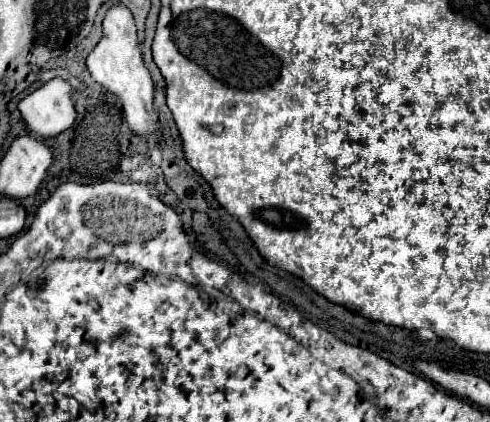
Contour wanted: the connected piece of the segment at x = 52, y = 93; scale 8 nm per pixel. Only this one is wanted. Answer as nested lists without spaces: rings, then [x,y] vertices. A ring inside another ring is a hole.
[[[51,79],[19,101],[17,111],[23,115],[27,135],[37,139],[51,139],[75,121],[75,107],[71,103],[73,87],[63,79]]]

